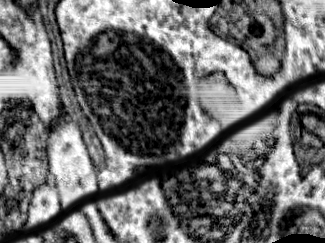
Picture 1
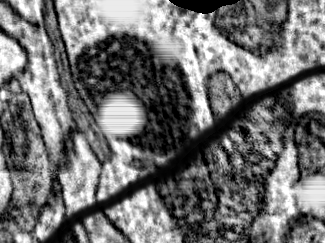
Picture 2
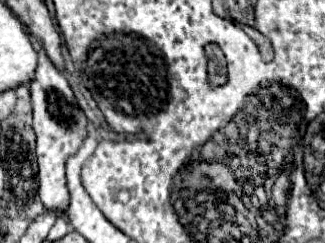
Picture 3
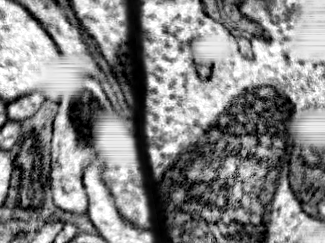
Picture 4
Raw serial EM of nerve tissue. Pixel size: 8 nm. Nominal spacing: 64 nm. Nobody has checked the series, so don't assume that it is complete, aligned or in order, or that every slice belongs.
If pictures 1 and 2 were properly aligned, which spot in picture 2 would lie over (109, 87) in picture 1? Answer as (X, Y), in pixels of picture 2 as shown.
(107, 81)

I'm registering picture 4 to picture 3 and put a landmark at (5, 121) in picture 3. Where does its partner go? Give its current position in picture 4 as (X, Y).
(25, 118)

